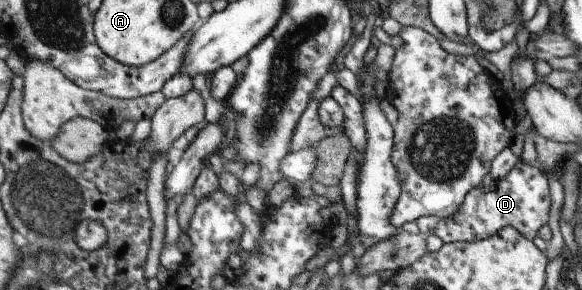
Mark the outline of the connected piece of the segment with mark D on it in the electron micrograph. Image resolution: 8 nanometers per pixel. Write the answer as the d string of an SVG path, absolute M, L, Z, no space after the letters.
M520 160L504 178L495 180L492 187L476 187L464 196L458 210L451 218L422 217L415 220L419 234L438 236L443 244L462 241L469 243L494 235L504 227L514 227L528 240L534 240L536 231L548 222L550 196L545 176L535 167Z

